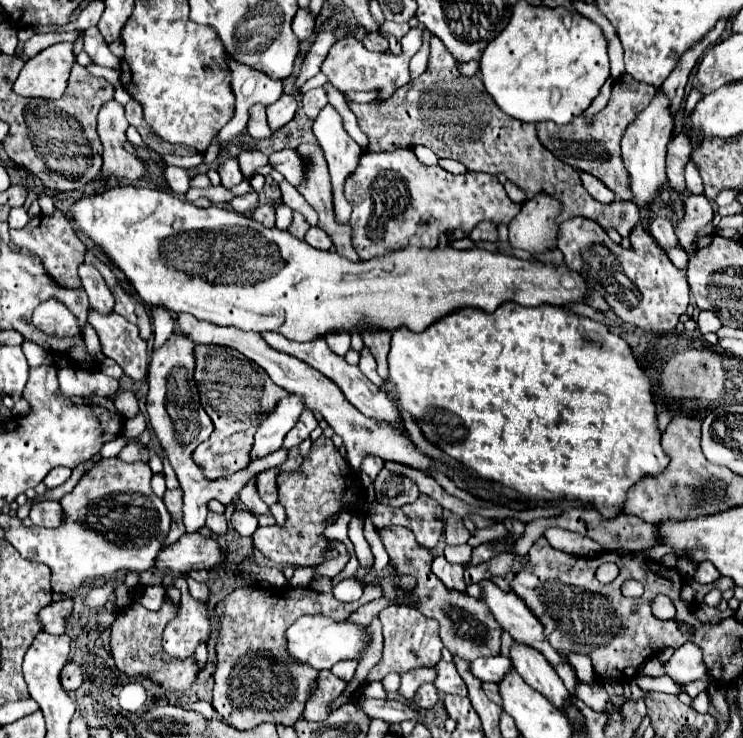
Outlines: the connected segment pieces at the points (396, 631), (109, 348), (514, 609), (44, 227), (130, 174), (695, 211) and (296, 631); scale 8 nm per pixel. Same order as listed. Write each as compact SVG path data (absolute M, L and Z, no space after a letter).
M391 605L379 613L379 619L383 623L383 633L385 633L385 649L383 649L383 659L379 665L375 665L369 673L369 681L383 681L383 677L391 671L395 673L407 673L411 669L419 667L435 667L441 659L441 637L439 637L439 627L437 621L421 615L417 609L405 607L405 605Z
M89 309L89 323L93 325L93 329L99 335L101 347L103 347L103 355L113 359L127 377L131 377L133 381L147 381L147 345L139 335L139 327L129 323L127 319L123 319L117 313L111 315L101 315L93 309Z
M481 581L481 587L483 587L483 601L489 605L497 623L505 631L509 631L513 639L535 647L539 653L545 655L545 659L553 667L567 665L567 661L545 639L543 625L539 623L539 619L531 613L531 609L515 593L503 593L491 581Z
M55 207L53 215L49 215L49 217L47 217L47 215L33 217L21 231L13 231L13 229L11 229L9 233L11 233L11 241L13 241L17 247L29 249L31 253L35 253L35 255L43 261L47 273L49 273L53 279L57 279L57 283L59 283L61 287L73 287L73 289L81 287L81 279L79 279L77 269L79 269L79 265L83 263L85 245L83 245L81 239L75 235L73 225L71 225L71 221L63 215L63 211L59 211L59 209Z
M109 101L105 103L105 107L101 107L97 131L103 143L103 169L101 169L103 181L115 177L119 181L137 183L147 175L145 161L123 149L127 125L129 123L125 119L123 105L119 105L117 101Z
M685 195L683 199L683 219L677 223L677 241L691 259L697 253L697 239L701 229L711 223L713 207L705 195Z
M303 615L299 617L289 629L287 629L287 639L289 639L289 653L301 661L311 665L313 669L331 669L339 661L361 661L363 651L367 649L369 643L369 625L357 625L351 621L335 621L325 615Z

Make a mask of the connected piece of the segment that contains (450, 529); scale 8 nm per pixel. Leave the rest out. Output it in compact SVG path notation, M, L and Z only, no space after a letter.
M447 521L445 523L445 541L447 545L463 545L469 539L469 531L461 521Z

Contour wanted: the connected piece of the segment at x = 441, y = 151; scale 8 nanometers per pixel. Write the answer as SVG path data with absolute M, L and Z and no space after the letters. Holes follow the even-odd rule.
M431 37L429 67L421 77L399 87L387 101L363 105L349 103L349 109L355 111L361 131L369 137L369 151L377 153L425 145L435 151L437 157L463 163L467 171L483 171L491 175L503 173L525 191L527 201L537 193L555 197L561 203L561 215L557 221L587 217L597 221L603 229L613 227L621 237L629 237L633 225L641 219L637 205L631 201L613 201L603 205L589 197L581 185L579 173L541 147L531 123L521 123L505 115L485 91L479 75L461 75L457 63L437 37ZM473 133L479 133L479 137L473 139Z

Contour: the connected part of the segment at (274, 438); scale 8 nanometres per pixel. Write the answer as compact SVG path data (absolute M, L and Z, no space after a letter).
M297 395L283 397L273 411L269 411L267 419L259 425L255 433L255 445L251 451L251 459L261 459L271 451L277 451L283 443L287 431L297 423L299 415L305 411L305 403Z

